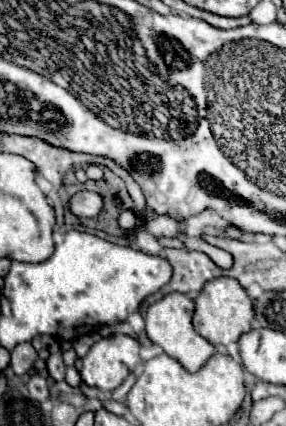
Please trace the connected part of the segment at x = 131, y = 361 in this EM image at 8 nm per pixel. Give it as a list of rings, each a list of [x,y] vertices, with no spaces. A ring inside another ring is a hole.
[[[128,334],[106,336],[88,350],[82,362],[82,380],[88,386],[112,392],[142,364],[140,342]]]

